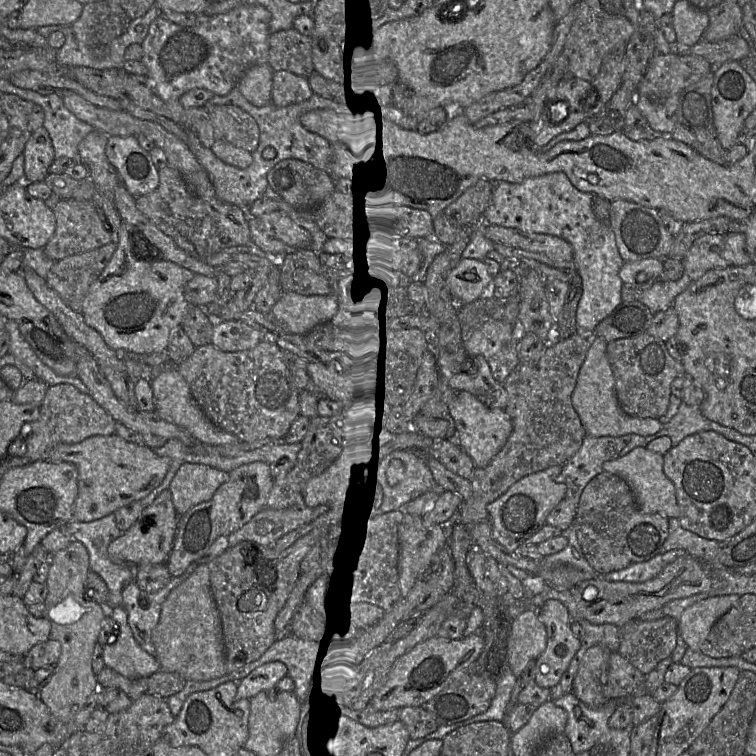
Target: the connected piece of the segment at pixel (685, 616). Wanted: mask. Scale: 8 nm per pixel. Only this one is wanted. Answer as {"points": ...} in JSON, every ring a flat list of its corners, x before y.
{"points":[[738,595,710,597,686,608,677,621,677,630,689,649,700,651,713,625,739,601]]}

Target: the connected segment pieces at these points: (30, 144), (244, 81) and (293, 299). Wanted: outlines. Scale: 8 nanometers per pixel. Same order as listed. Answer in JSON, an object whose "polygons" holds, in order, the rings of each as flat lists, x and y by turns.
{"polygons":[[[42,126,31,133,23,151,25,157,25,183,44,181,55,161,55,151,47,129]],[[268,64,254,65,244,72,236,87,252,105,265,106,271,102,272,74]],[[282,292,268,315,284,331,306,335,316,326,330,322,337,309,337,299,333,295,305,296]]]}

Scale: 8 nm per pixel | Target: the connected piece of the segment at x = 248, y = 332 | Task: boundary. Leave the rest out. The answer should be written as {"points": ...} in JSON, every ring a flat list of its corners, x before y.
{"points":[[214,320,211,344,223,352,238,352,254,348,262,334,240,320]]}

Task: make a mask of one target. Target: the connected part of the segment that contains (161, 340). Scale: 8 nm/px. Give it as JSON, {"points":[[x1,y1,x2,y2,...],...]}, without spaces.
{"points":[[121,222,115,253,99,277,90,286,83,302,82,315,87,325,100,333,106,345,116,352,149,354,166,349,171,333,181,325,191,304,184,296,192,271,164,259,155,259,146,243,129,243,133,227]]}

